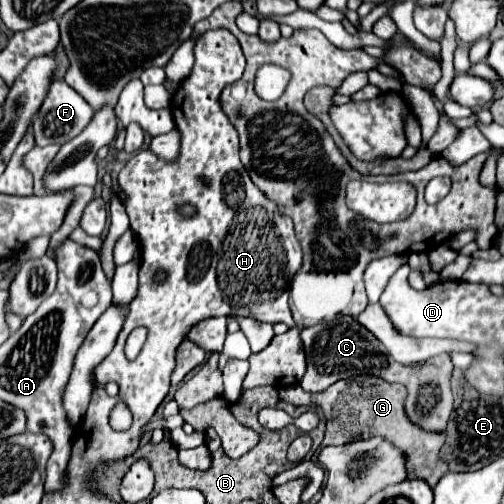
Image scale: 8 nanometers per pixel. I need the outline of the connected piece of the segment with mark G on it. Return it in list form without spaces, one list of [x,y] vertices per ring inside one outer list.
[[[359,376],[349,382],[339,380],[319,394],[309,394],[299,384],[281,388],[279,394],[289,404],[319,406],[323,410],[327,428],[325,428],[325,438],[321,442],[321,448],[381,436],[389,440],[395,448],[405,452],[409,480],[421,478],[433,488],[441,480],[441,476],[447,472],[447,464],[439,458],[439,448],[445,442],[445,432],[423,432],[421,428],[417,428],[417,424],[409,420],[409,416],[405,416],[407,390],[403,384],[389,384],[377,376]]]

